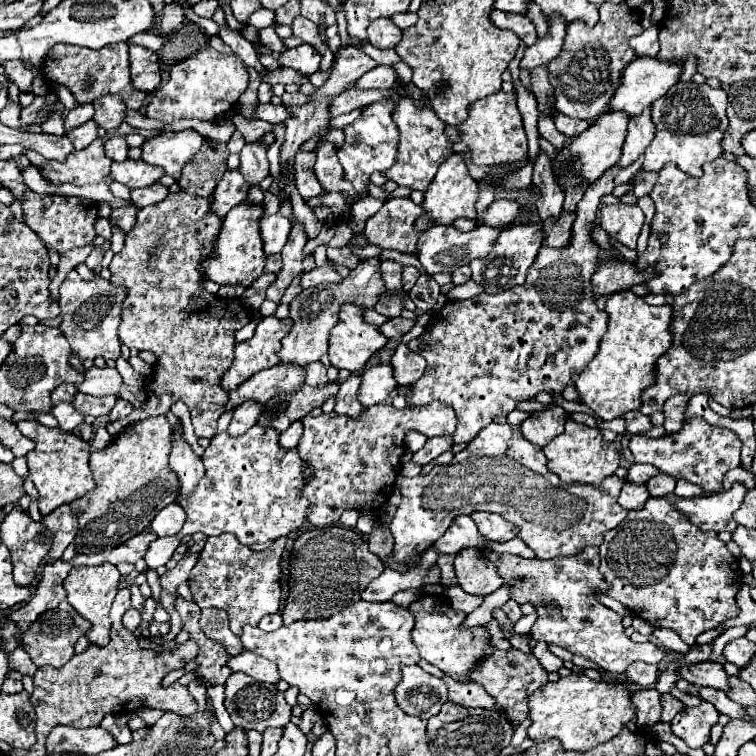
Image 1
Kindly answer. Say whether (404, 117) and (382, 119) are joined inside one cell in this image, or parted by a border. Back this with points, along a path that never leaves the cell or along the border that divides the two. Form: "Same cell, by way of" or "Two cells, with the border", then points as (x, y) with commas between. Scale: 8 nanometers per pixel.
Two cells, with the border (384, 173), (386, 170), (389, 170), (395, 164), (399, 144), (399, 128), (396, 126), (396, 123), (392, 118), (394, 100)

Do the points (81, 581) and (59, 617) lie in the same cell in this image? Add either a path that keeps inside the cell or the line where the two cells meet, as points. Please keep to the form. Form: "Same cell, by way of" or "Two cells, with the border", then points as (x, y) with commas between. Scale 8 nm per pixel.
Two cells, with the border (67, 601), (82, 618), (85, 618), (92, 624), (92, 629), (85, 636)

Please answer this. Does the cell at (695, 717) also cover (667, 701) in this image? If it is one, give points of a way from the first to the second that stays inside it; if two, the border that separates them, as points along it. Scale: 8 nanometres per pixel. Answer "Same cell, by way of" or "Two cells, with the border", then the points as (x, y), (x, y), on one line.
Two cells, with the border (671, 723), (672, 720), (680, 712), (687, 710), (687, 708)

